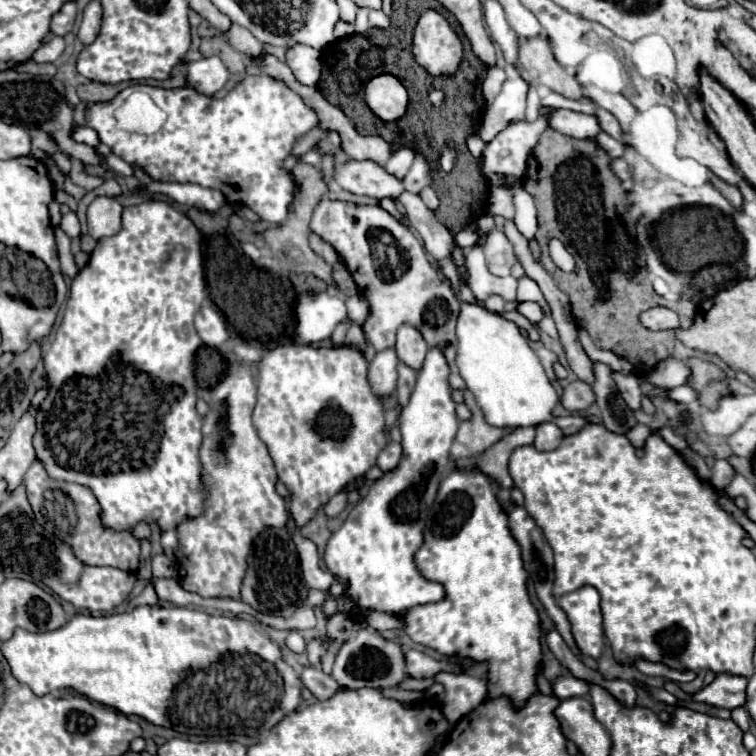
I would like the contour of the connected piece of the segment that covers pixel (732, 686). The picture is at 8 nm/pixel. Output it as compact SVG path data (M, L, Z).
M721 673L703 687L701 691L693 695L683 692L675 683L667 681L664 688L675 695L680 701L693 701L707 703L713 707L725 707L725 709L737 709L745 705L745 689L747 689L747 679L737 677L737 675L727 675Z

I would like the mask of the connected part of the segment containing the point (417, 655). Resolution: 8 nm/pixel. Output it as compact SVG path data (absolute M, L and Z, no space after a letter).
M407 651L405 653L407 661L407 673L413 679L427 679L435 677L441 671L447 673L463 673L463 665L457 661L445 661L445 659L433 659L421 651Z

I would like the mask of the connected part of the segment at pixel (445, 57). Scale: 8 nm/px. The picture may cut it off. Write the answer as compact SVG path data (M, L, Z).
M419 19L413 37L413 55L431 75L453 75L461 63L463 49L457 35L453 41L453 31L429 29L429 19Z

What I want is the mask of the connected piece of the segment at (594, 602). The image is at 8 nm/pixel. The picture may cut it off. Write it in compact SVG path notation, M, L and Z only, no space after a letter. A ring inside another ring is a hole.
M591 585L579 587L567 595L559 597L559 605L567 613L575 641L583 655L599 657L605 649L605 633L603 633L603 615L599 607L599 591Z

